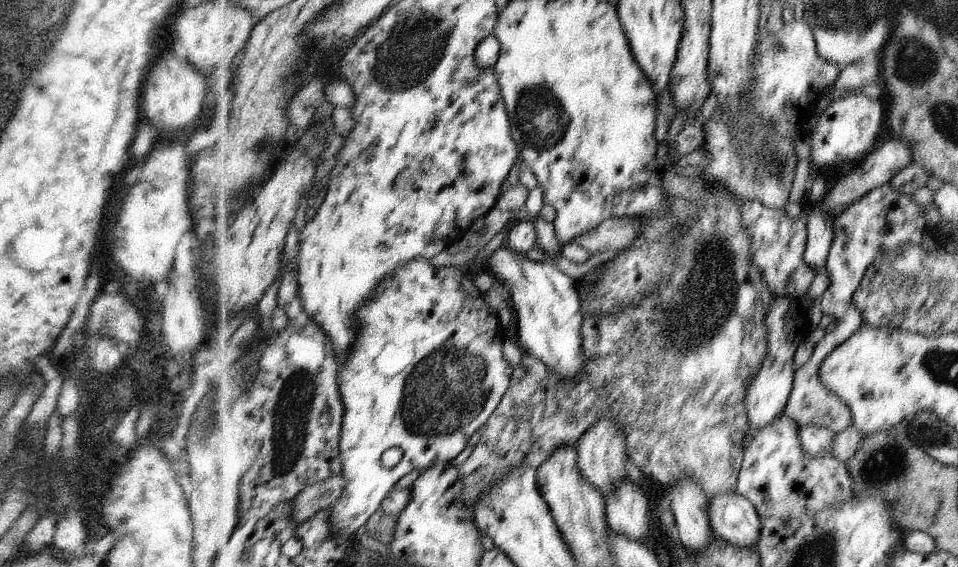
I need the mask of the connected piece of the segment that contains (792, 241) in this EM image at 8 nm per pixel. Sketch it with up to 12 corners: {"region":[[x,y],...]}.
{"region":[[743,202],[753,264],[778,297],[801,299],[814,280],[804,260],[807,216]]}

